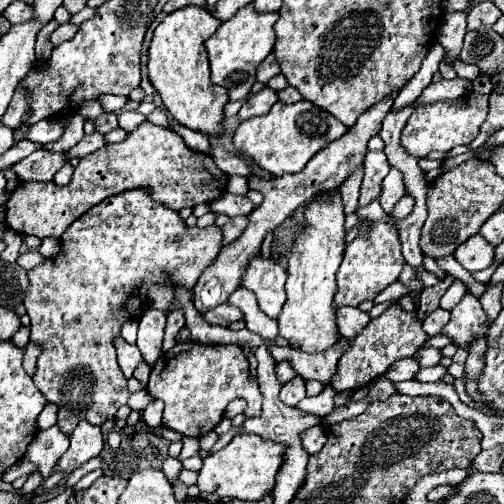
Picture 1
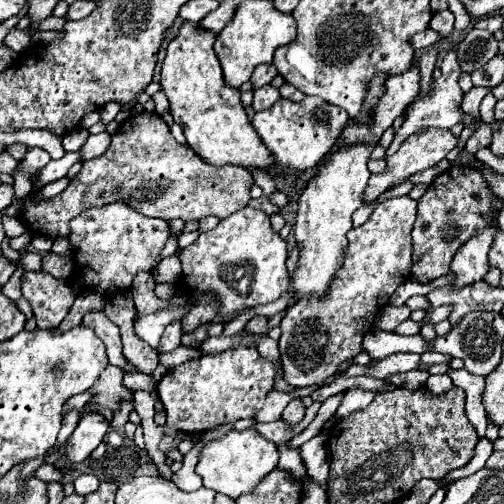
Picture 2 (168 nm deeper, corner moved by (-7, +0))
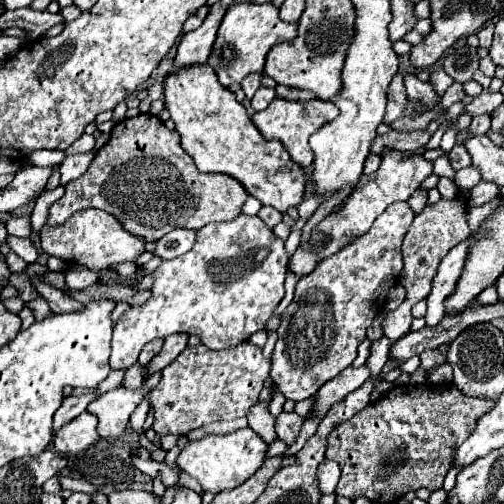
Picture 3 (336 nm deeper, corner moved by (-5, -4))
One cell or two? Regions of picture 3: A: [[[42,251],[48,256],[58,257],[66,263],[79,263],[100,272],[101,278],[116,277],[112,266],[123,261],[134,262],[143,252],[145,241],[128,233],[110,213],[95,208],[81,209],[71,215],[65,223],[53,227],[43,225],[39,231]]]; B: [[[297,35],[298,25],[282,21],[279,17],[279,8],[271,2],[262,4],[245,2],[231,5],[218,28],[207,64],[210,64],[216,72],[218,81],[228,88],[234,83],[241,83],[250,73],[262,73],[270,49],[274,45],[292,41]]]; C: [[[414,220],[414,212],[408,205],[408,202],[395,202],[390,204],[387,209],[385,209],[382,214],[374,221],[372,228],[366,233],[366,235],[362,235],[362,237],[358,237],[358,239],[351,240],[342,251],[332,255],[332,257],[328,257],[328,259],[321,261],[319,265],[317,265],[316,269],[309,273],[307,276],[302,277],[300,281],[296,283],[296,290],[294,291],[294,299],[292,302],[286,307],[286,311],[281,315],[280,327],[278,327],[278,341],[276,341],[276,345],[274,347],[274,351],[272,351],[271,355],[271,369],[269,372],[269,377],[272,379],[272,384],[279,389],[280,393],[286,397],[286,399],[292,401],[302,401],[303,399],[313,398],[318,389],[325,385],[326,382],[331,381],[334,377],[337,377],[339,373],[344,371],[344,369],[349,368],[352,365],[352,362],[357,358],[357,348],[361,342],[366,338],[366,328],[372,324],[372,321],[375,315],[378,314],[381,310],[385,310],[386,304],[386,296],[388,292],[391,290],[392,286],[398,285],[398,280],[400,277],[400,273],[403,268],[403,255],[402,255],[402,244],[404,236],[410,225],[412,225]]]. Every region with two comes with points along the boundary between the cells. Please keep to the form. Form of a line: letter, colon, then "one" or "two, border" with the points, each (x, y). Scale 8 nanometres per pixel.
A: one
B: one
C: one

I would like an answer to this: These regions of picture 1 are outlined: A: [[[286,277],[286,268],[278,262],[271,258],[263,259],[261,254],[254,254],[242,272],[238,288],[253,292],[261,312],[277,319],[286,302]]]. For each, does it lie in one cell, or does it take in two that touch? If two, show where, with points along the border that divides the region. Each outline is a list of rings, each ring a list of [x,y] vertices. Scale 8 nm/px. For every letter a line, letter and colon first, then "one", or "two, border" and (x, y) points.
A: one

